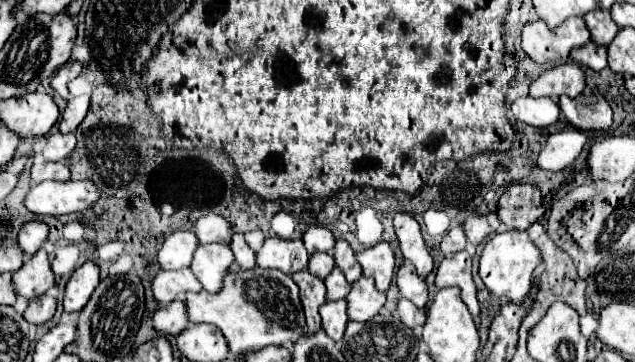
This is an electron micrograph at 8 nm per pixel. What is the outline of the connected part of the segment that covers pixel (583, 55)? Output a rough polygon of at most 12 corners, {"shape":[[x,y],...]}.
{"shape":[[588,41],[572,49],[574,63],[606,67],[606,47]]}

